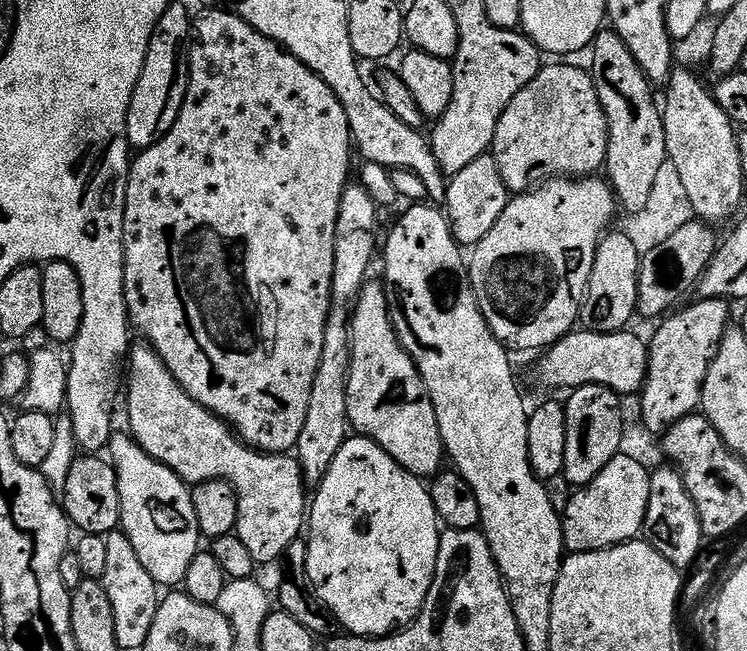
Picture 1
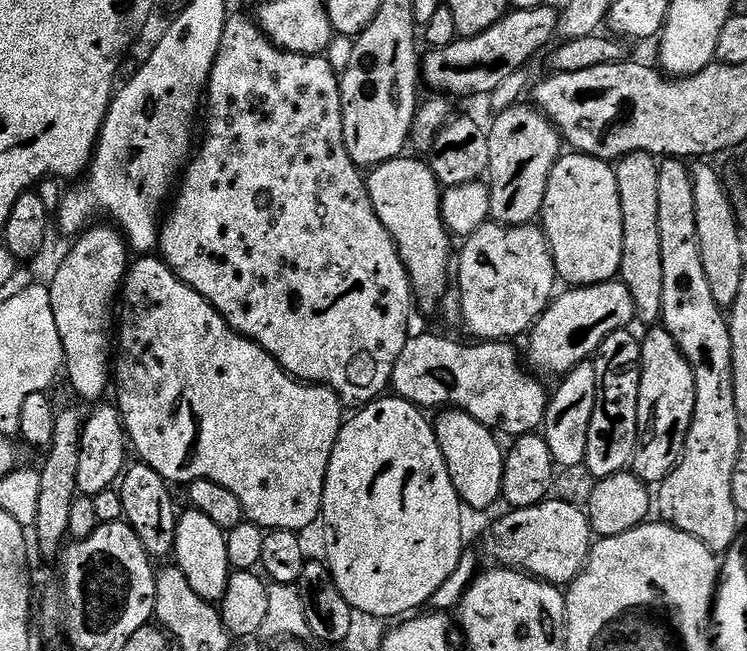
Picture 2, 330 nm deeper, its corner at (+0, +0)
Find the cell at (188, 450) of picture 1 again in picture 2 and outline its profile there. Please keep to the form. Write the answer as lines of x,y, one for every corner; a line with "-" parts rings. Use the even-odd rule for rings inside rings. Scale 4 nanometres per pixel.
148,254
137,260
140,261
137,264
135,261
124,275
122,299
118,304
118,351
114,356
114,392
116,388
114,400
118,405
127,439
140,455
137,457
143,463
149,464
172,486
177,486
176,484
187,486
196,480
209,480
218,482
218,486
226,486
226,490
230,490
230,494
234,494
238,502
242,502
244,518
249,524
256,524
265,530
303,533
303,528
310,527
315,520
317,523
322,516
326,470
330,466
330,454
334,450
334,442
346,419
340,397
322,384
305,384
302,380
295,380
270,353
262,350
262,346
258,346
256,341
247,340
246,337
236,333
218,314
218,310
214,310
212,303
182,283
163,259

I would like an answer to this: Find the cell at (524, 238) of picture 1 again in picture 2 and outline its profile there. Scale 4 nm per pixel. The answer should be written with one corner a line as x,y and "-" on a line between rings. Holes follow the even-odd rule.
489,222
482,225
472,236
467,237
463,241
463,244
464,249
461,252
459,249
458,252
458,264
460,260
460,316
464,319
465,326
476,335
473,337
480,342
508,342
513,339
511,336
522,335
521,337
523,337
531,329
532,325
539,320
540,315
547,310
548,305
554,299
554,293
557,291
556,284
558,285
558,277
556,267
554,266
554,258
552,257
552,251
548,245
548,239
543,227
531,223
524,224
520,228
506,228
503,224

